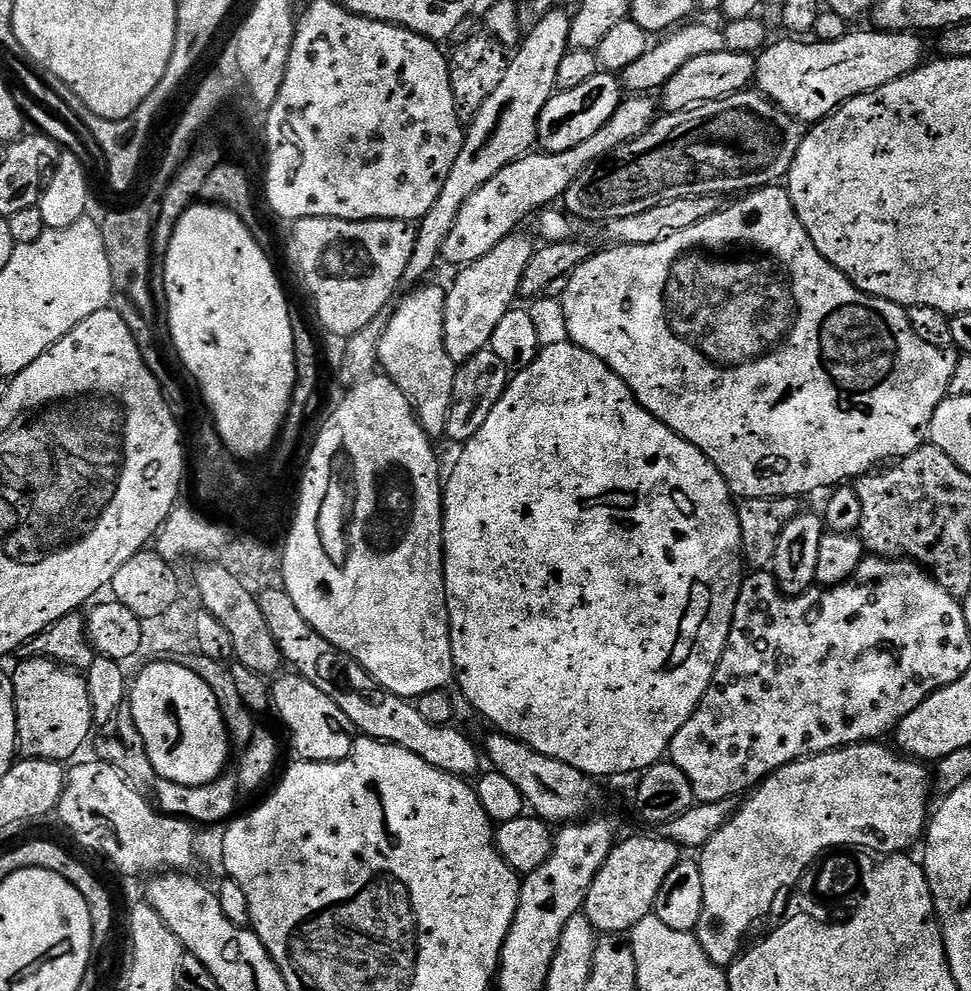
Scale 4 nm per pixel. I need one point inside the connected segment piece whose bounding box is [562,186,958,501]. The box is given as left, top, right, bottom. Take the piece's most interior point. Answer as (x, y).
(737, 333)

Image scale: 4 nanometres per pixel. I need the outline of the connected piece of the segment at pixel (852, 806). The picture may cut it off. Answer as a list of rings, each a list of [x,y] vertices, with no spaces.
[[[884,742],[851,744],[835,752],[805,756],[778,769],[756,785],[747,797],[749,800],[741,803],[722,830],[718,830],[718,834],[714,834],[714,838],[699,849],[702,914],[694,935],[713,963],[730,966],[741,955],[745,947],[744,939],[772,911],[775,913],[781,907],[780,899],[799,885],[806,866],[810,866],[818,854],[829,852],[832,848],[869,848],[872,852],[880,852],[876,854],[904,854],[916,839],[917,843],[925,835],[930,819],[929,769],[927,772],[921,761],[889,748]]]

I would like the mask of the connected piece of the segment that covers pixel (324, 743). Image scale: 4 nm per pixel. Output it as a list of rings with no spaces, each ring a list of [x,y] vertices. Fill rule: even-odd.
[[[280,674],[270,684],[270,704],[280,715],[284,728],[288,731],[288,740],[292,743],[295,754],[301,760],[314,762],[334,762],[344,760],[350,754],[354,739],[354,729],[346,714],[306,678],[295,674]]]

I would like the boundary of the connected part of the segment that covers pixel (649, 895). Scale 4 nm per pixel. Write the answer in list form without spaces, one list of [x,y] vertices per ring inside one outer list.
[[[663,835],[632,836],[613,847],[606,862],[592,880],[584,898],[582,913],[600,934],[628,934],[656,907],[662,881],[682,859],[682,849]]]

